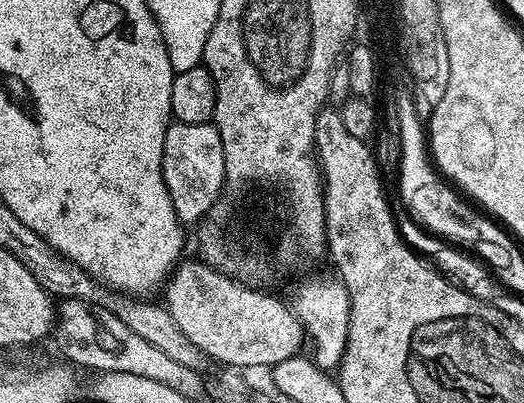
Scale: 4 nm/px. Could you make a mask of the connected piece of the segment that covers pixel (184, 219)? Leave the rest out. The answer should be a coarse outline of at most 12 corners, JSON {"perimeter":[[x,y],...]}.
{"perimeter":[[173,120],[162,173],[180,224],[224,192],[215,124]]}

